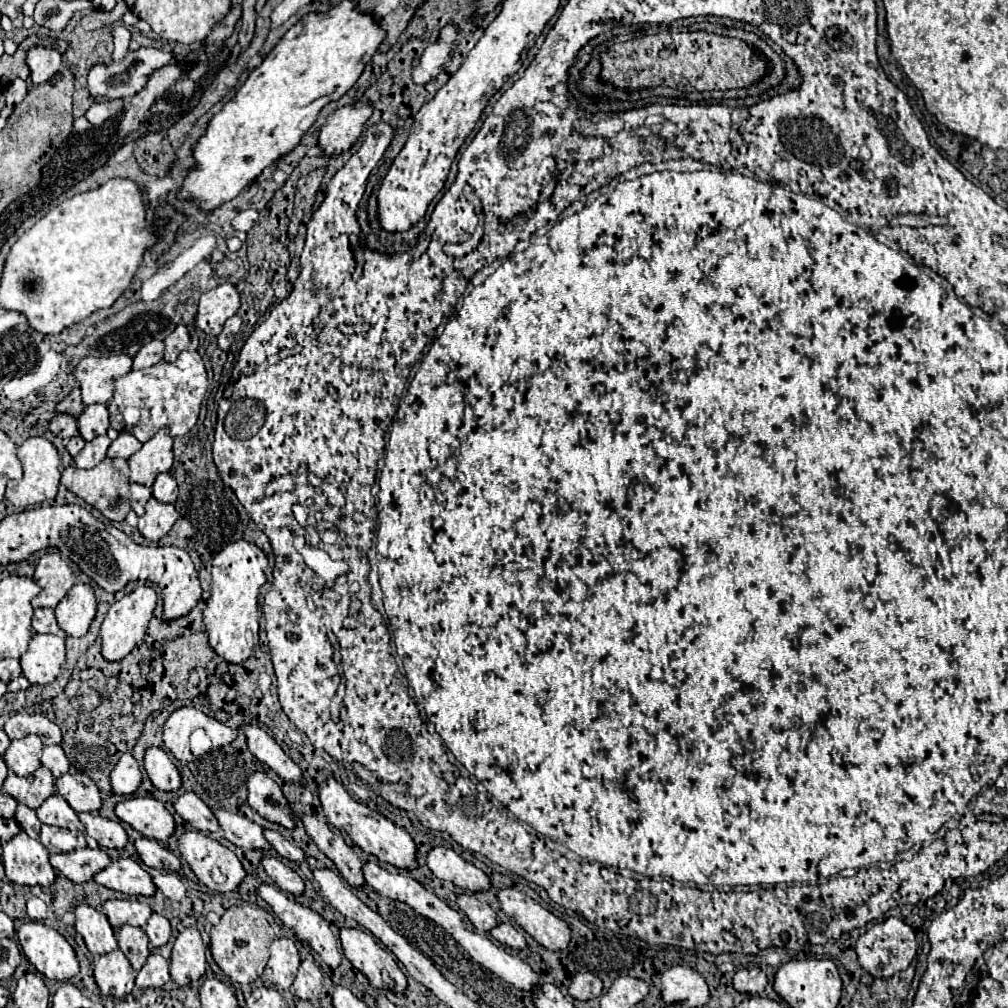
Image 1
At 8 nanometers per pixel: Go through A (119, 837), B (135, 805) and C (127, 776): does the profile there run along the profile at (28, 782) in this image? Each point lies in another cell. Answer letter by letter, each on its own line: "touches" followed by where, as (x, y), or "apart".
A: apart
B: apart
C: apart

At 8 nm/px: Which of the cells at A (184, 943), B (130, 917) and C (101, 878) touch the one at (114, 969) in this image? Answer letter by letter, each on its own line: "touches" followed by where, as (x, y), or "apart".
A: apart
B: apart
C: apart

